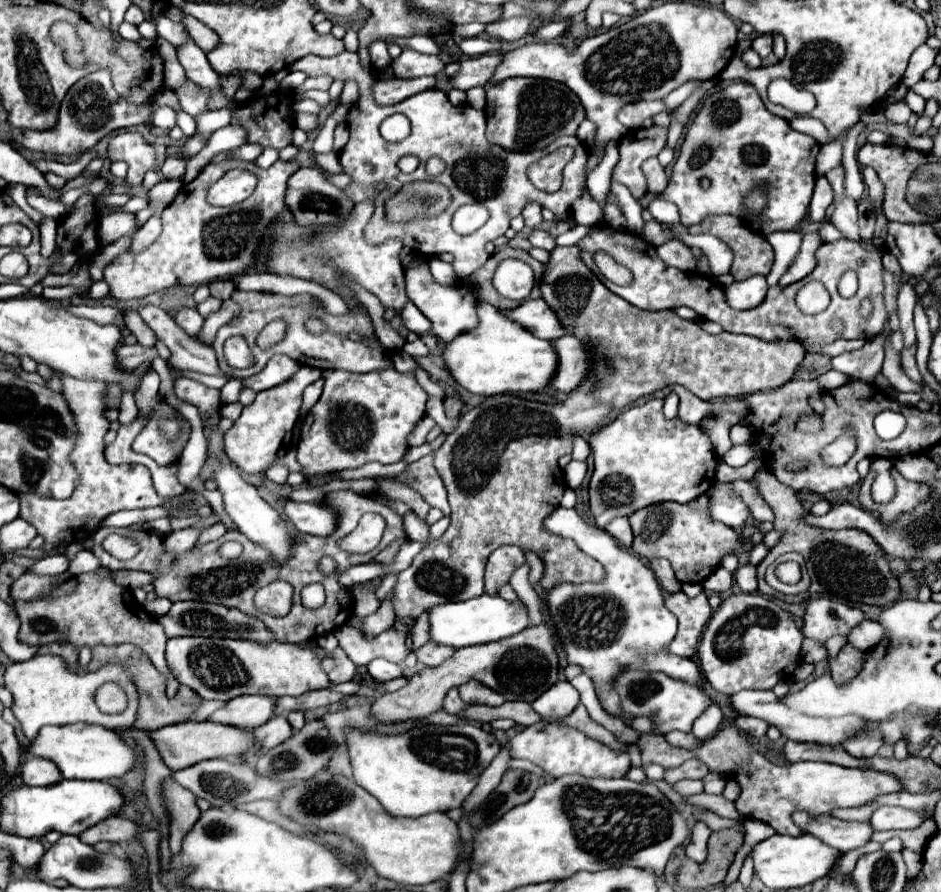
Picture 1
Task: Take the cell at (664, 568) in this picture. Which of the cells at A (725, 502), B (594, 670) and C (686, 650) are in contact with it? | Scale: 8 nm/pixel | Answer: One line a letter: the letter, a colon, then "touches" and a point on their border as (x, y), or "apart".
A: apart
B: touches (654, 575)
C: touches (672, 592)

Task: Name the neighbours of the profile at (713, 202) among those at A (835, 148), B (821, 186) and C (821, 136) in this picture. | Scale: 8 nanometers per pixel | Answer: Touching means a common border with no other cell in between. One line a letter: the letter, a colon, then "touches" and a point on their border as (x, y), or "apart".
A: touches (815, 159)
B: touches (812, 195)
C: touches (804, 133)

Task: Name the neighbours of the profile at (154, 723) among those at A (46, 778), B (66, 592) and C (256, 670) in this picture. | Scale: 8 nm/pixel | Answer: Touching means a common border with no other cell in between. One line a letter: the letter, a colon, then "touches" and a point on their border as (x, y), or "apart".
A: apart
B: touches (151, 662)
C: touches (193, 689)

